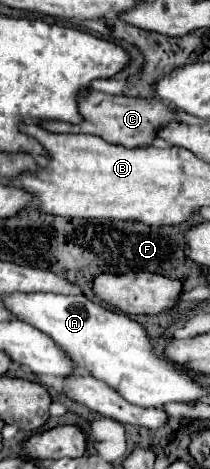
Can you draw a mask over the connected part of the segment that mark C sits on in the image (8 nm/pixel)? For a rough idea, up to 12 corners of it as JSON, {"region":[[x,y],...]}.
{"region":[[77,96],[81,122],[41,120],[49,132],[85,132],[125,148],[147,146],[173,120],[161,100]]}

